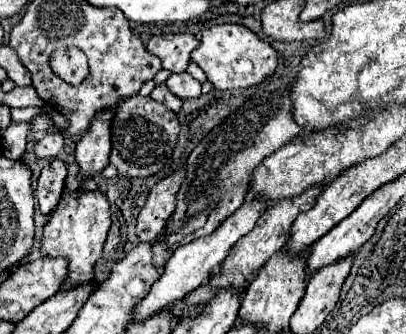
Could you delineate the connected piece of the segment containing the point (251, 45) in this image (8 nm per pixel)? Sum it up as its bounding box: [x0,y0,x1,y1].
[191,23,277,89]

